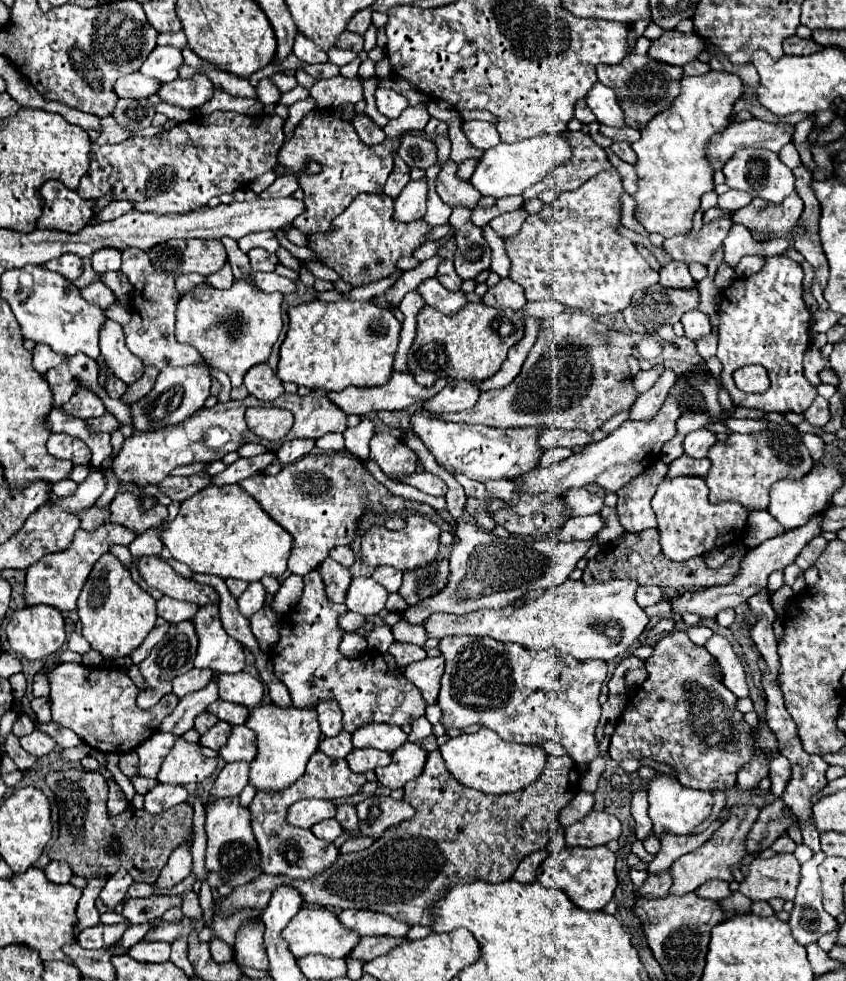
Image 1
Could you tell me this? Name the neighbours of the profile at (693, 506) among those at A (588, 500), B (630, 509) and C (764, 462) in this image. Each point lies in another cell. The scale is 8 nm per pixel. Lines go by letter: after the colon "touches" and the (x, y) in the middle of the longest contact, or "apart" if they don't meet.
A: apart
B: touches (652, 500)
C: touches (722, 501)

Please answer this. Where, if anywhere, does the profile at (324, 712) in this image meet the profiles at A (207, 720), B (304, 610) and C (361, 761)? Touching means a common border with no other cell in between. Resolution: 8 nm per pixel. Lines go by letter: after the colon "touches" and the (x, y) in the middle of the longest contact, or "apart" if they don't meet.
A: apart
B: touches (339, 708)
C: apart

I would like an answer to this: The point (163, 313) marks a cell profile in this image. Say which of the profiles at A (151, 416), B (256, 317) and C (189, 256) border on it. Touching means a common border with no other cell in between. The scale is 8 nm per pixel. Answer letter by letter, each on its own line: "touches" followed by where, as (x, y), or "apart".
A: touches (188, 366)
B: touches (195, 347)
C: touches (158, 270)

